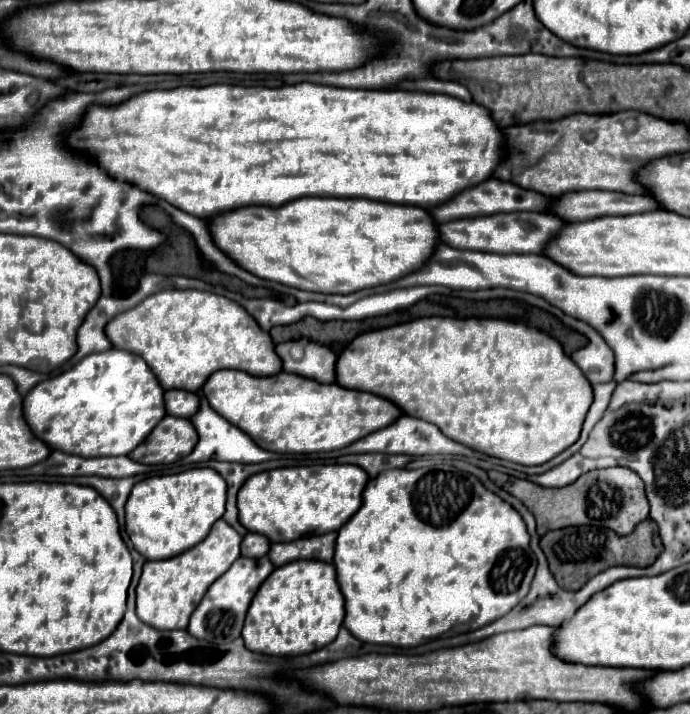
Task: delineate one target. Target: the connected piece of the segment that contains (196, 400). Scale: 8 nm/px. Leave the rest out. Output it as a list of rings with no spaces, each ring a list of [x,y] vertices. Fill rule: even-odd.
[[[170,389],[164,393],[166,401],[166,413],[174,417],[186,417],[190,419],[196,409],[200,409],[200,397],[196,393],[184,391],[184,389]]]

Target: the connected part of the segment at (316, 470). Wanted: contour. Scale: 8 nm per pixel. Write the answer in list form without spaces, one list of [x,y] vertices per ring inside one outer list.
[[[314,465],[314,467],[282,467],[272,471],[262,471],[248,477],[238,493],[238,511],[240,523],[254,533],[262,533],[272,543],[276,541],[294,541],[310,535],[321,535],[338,531],[362,505],[362,491],[368,481],[368,475],[358,465]]]

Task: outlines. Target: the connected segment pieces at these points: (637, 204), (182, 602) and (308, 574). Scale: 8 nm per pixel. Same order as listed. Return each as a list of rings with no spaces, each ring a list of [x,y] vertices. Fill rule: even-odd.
[[[580,191],[568,193],[556,199],[552,213],[564,217],[564,221],[588,221],[604,215],[632,215],[660,209],[660,203],[652,195],[626,195],[612,191]]]
[[[218,519],[208,537],[196,547],[162,561],[146,561],[144,573],[136,587],[136,615],[154,629],[186,629],[192,611],[202,601],[206,589],[240,557],[242,537]]]
[[[292,561],[272,571],[272,577],[260,585],[252,605],[248,609],[248,617],[242,629],[242,639],[248,649],[264,655],[304,655],[322,649],[324,645],[332,643],[338,635],[338,629],[344,619],[344,597],[340,593],[336,581],[336,569],[324,561]]]

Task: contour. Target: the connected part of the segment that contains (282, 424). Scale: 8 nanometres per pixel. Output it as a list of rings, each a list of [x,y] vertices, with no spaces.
[[[224,369],[210,375],[206,385],[202,387],[204,397],[208,399],[210,407],[224,419],[228,419],[232,425],[248,433],[262,449],[276,451],[276,453],[318,453],[318,451],[334,451],[350,445],[352,441],[358,441],[360,437],[366,437],[368,433],[374,433],[376,429],[384,429],[396,421],[396,417],[402,415],[402,411],[388,399],[378,397],[374,393],[366,391],[352,391],[346,387],[340,387],[338,383],[326,385],[312,381],[308,377],[300,377],[296,373],[278,373],[274,377],[254,377],[244,371],[236,369]]]

